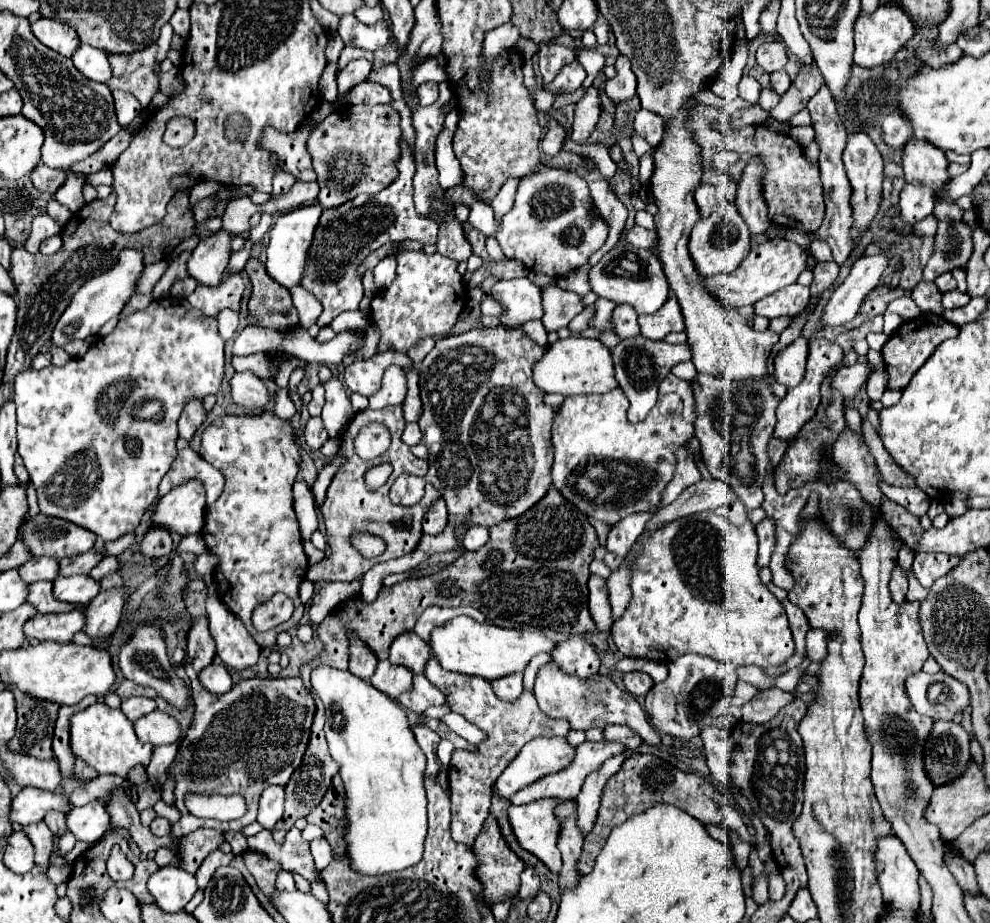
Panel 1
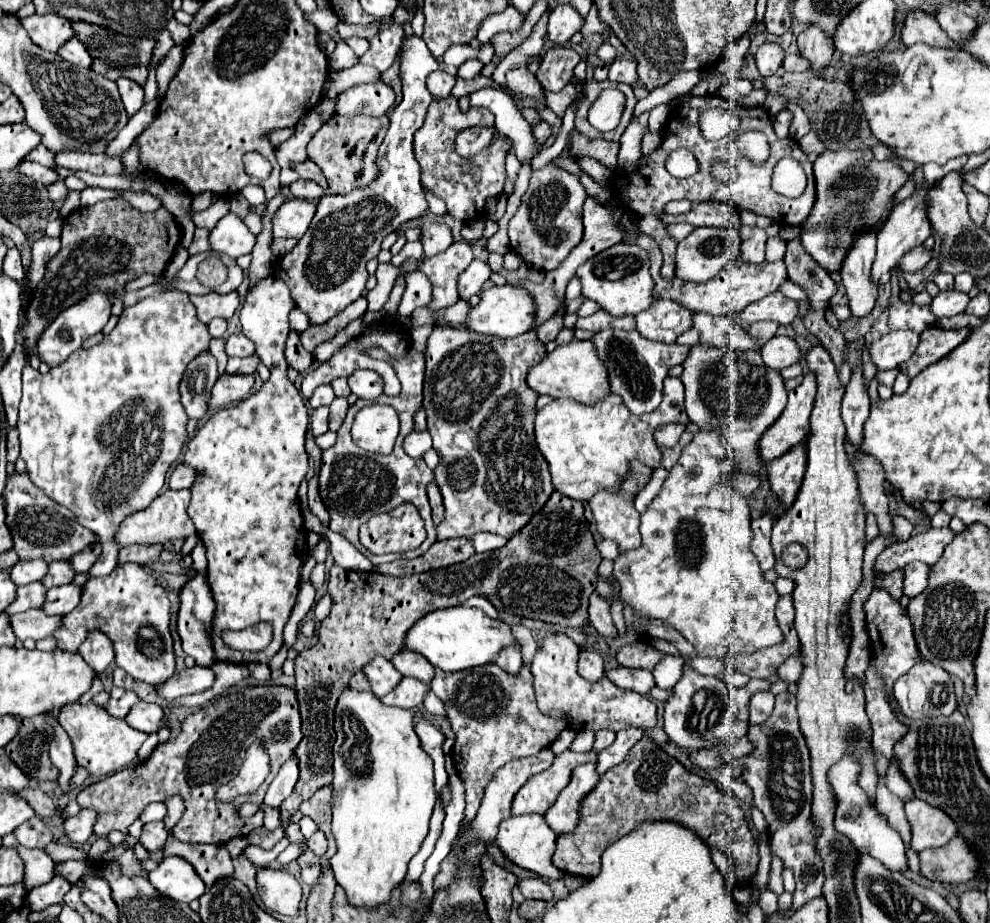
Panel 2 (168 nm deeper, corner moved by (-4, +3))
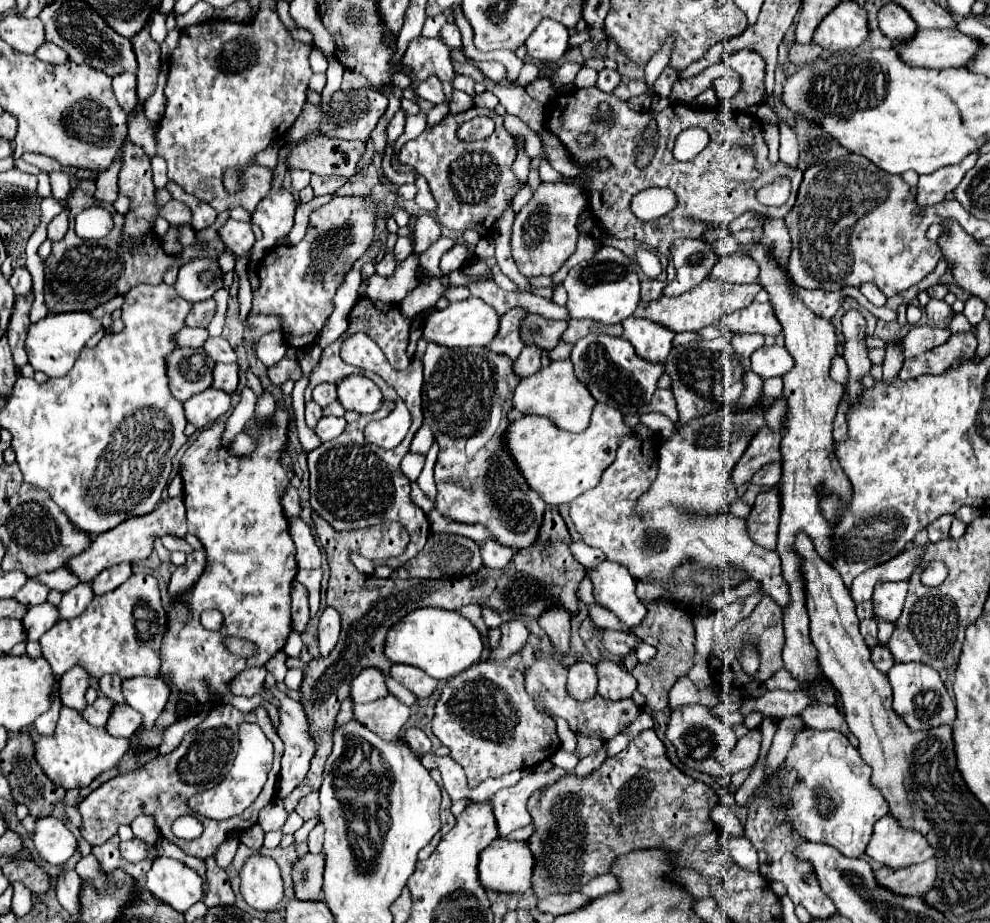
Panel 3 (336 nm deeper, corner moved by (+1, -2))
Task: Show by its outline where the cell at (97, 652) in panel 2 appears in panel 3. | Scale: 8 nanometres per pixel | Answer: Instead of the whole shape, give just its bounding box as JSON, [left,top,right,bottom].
[59,667,89,711]

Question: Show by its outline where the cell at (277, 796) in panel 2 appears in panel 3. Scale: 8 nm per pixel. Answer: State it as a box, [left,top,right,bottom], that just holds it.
[265,687,315,797]

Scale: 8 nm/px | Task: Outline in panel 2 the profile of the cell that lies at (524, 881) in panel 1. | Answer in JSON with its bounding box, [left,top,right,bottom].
[518,876,552,900]

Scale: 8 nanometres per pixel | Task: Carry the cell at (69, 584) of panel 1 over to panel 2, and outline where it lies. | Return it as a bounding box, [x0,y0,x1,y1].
[42,584,82,616]

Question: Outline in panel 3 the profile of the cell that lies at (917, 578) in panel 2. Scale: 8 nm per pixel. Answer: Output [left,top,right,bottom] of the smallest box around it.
[871,581,909,623]

